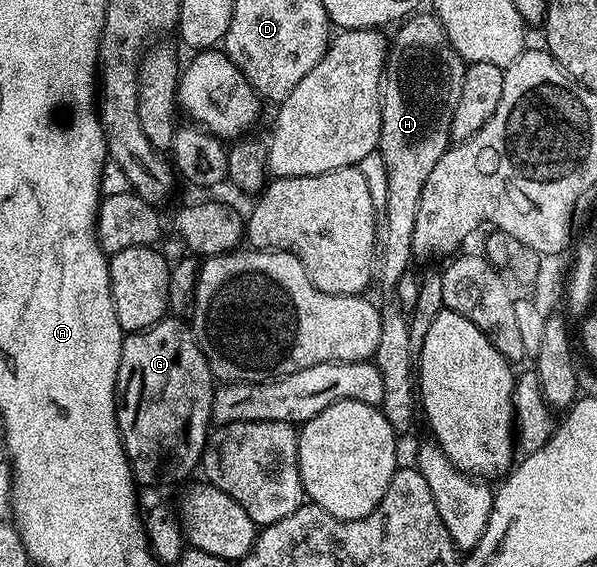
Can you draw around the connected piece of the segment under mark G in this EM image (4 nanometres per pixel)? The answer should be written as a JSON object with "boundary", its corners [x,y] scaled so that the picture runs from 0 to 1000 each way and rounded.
{"boundary":[[[278,559],[256,577],[208,593],[196,660],[196,755],[216,808],[223,843],[238,861],[296,852],[332,829],[343,778],[353,765],[360,667],[330,593],[296,559]]]}

